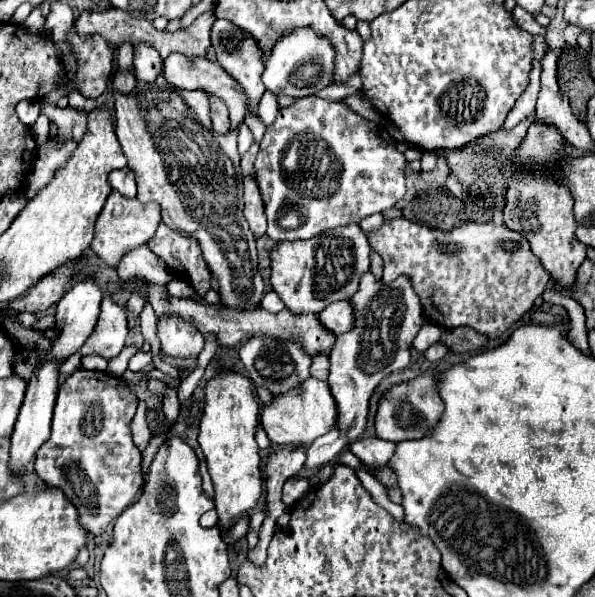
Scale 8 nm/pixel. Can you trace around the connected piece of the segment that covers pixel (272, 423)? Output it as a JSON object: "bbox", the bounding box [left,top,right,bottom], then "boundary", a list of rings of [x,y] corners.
{"bbox":[260,377,336,445],"boundary":[[[314,377],[300,383],[300,387],[286,391],[284,395],[276,395],[272,403],[264,405],[260,411],[260,423],[272,443],[278,445],[306,445],[328,433],[336,423],[336,401],[332,399],[330,387],[326,381],[318,381]]]}

